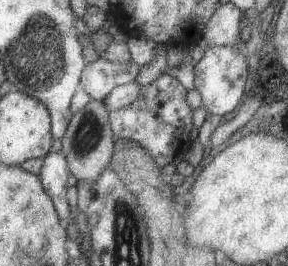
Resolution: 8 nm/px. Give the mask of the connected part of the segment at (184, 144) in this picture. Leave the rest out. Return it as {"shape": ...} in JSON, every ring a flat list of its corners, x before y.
{"shape":[[166,73,149,85,140,86,140,94,132,104,119,109,107,109,109,127,114,137,139,144,159,167,177,165,191,146,188,134,193,128,192,110,185,99,186,91,175,77]]}

